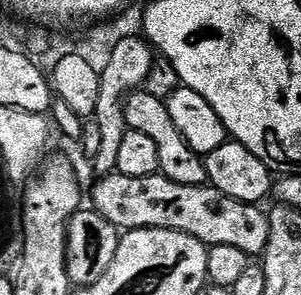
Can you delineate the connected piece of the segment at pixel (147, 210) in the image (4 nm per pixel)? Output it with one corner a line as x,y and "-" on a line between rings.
114,172
102,176
93,188
92,207
118,230
162,228
191,234
207,246
236,246
250,258
264,257
269,241
269,217
257,204
244,204
209,184
183,186
160,174
125,176

